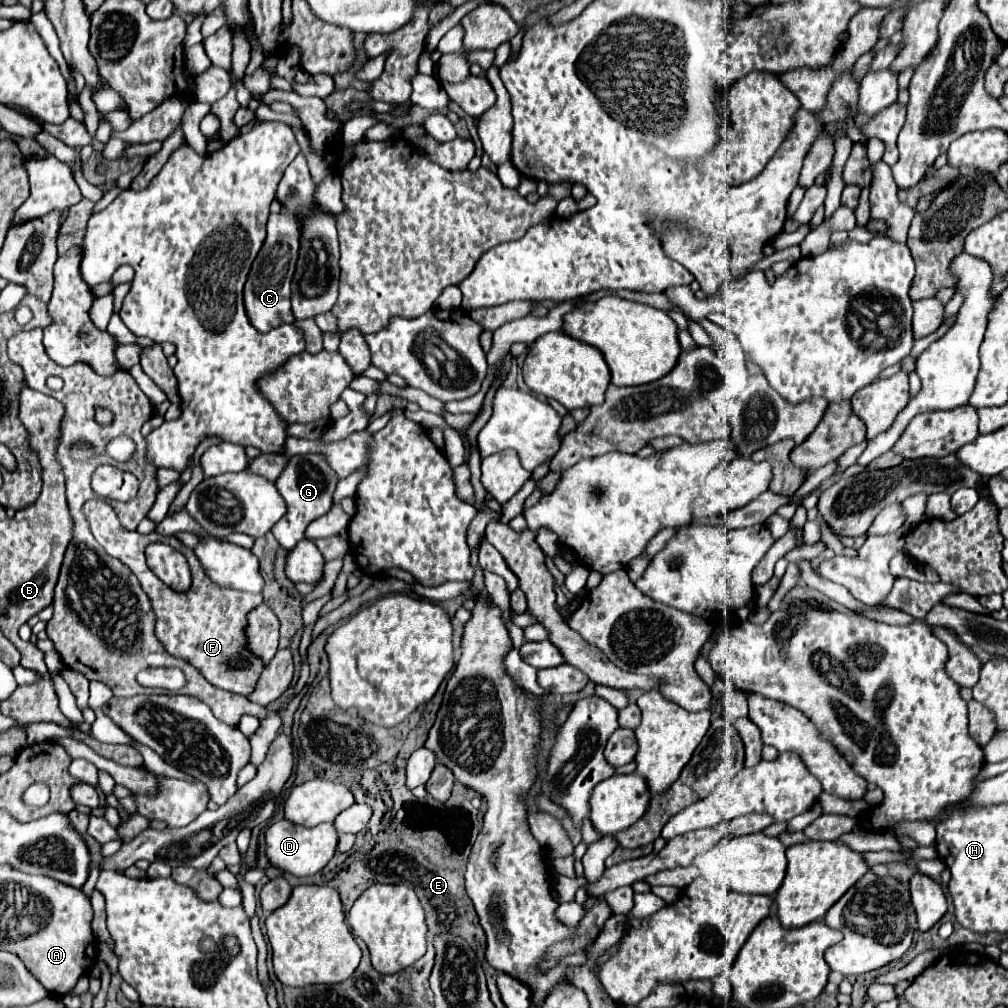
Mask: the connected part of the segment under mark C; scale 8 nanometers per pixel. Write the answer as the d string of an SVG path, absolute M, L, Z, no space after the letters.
M270 214L268 236L262 244L258 258L252 264L248 282L244 286L244 306L248 318L252 326L258 328L260 332L268 332L280 326L284 318L288 324L296 320L290 306L290 282L296 270L298 250L300 250L300 222L296 222L296 218L288 218L288 214Z

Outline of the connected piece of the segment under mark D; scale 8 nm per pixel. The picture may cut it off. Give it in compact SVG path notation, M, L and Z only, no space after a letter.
M280 820L280 822L274 822L266 830L266 856L276 868L290 872L294 876L312 876L318 870L322 870L332 860L336 846L338 846L338 834L336 834L334 824L304 828L288 820Z

